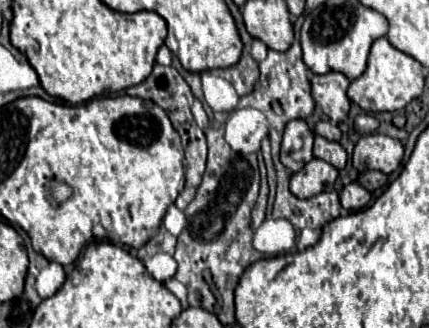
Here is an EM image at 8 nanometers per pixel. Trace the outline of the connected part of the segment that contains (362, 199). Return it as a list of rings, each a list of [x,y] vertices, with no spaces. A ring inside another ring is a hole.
[[[350,183],[350,185],[344,187],[342,197],[340,197],[340,203],[348,211],[360,211],[360,209],[364,209],[370,203],[370,199],[372,199],[370,193],[362,185]]]

